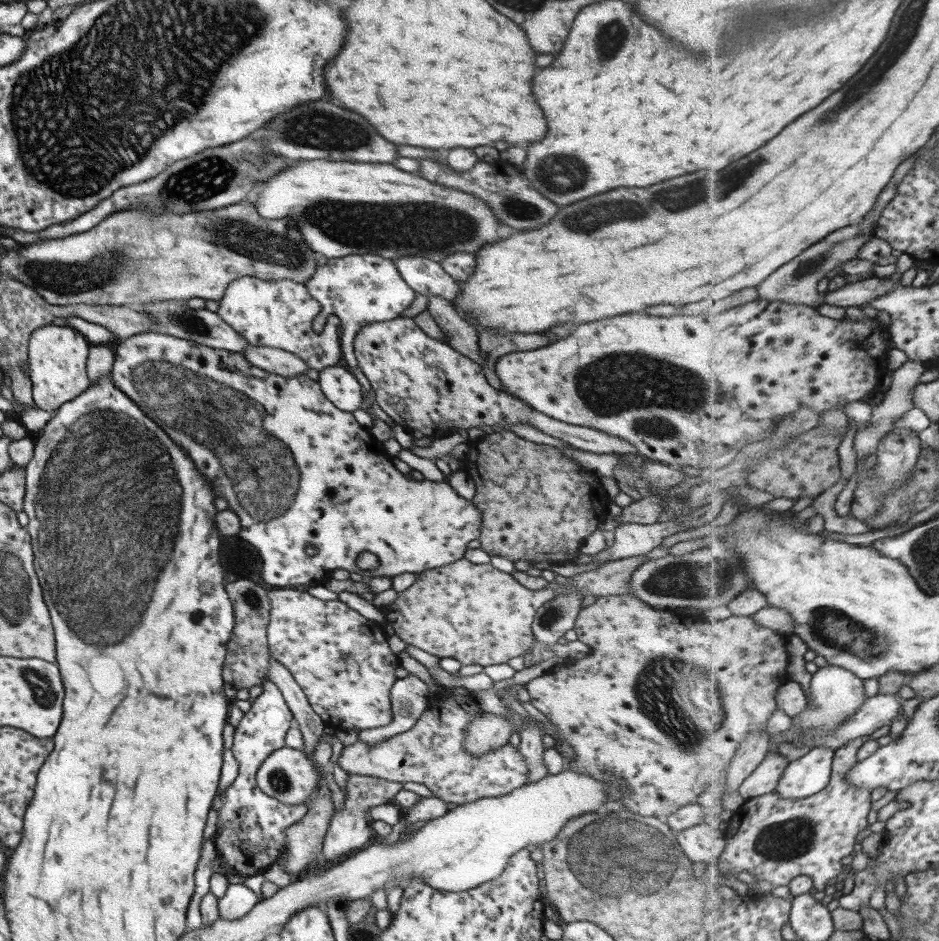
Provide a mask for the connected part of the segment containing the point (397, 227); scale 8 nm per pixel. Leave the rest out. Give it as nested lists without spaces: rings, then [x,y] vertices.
[[[317,158],[316,160],[300,159],[298,164],[282,169],[280,173],[268,179],[268,181],[262,181],[262,183],[257,183],[255,186],[258,186],[258,190],[260,190],[260,193],[257,194],[257,201],[254,203],[255,207],[258,208],[258,212],[260,212],[260,216],[270,218],[270,220],[272,218],[281,219],[288,217],[303,234],[302,240],[308,244],[308,248],[327,258],[340,258],[349,254],[373,254],[389,258],[390,260],[398,256],[423,256],[440,263],[449,254],[454,254],[454,252],[478,252],[484,244],[500,240],[498,228],[502,226],[502,223],[494,214],[494,211],[482,199],[457,188],[444,188],[438,183],[428,182],[426,178],[418,176],[418,173],[404,172],[404,170],[394,167],[392,163],[356,163],[344,160],[334,162],[333,160],[324,160],[322,158]]]

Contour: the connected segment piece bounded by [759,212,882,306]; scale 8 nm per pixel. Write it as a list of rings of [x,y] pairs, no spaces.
[[[870,212],[862,224],[848,226],[840,229],[838,232],[833,232],[825,240],[816,244],[812,250],[804,252],[796,260],[792,260],[784,268],[780,268],[779,271],[769,276],[768,280],[760,286],[760,299],[815,306],[822,299],[823,295],[818,291],[818,282],[822,278],[826,278],[828,272],[840,270],[839,266],[842,266],[844,262],[850,262],[850,260],[860,257],[860,252],[864,250],[864,246],[871,241],[866,236],[871,236],[871,239],[875,236],[875,230],[881,216],[882,214]]]

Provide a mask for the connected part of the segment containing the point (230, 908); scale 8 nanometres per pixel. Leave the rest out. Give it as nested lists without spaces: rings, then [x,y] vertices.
[[[244,883],[229,884],[224,896],[217,900],[219,918],[238,920],[246,916],[259,901],[256,892],[246,887]]]

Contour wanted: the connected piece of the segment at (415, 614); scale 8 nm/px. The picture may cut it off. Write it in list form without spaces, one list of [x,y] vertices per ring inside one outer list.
[[[462,558],[443,567],[422,571],[408,590],[398,593],[394,603],[380,610],[395,634],[416,653],[426,652],[439,659],[453,658],[462,663],[462,666],[478,664],[487,667],[522,657],[532,648],[535,612],[552,598],[558,598],[564,588],[566,587],[550,581],[548,587],[542,590],[528,589],[511,574],[498,570],[493,564],[474,564]]]

